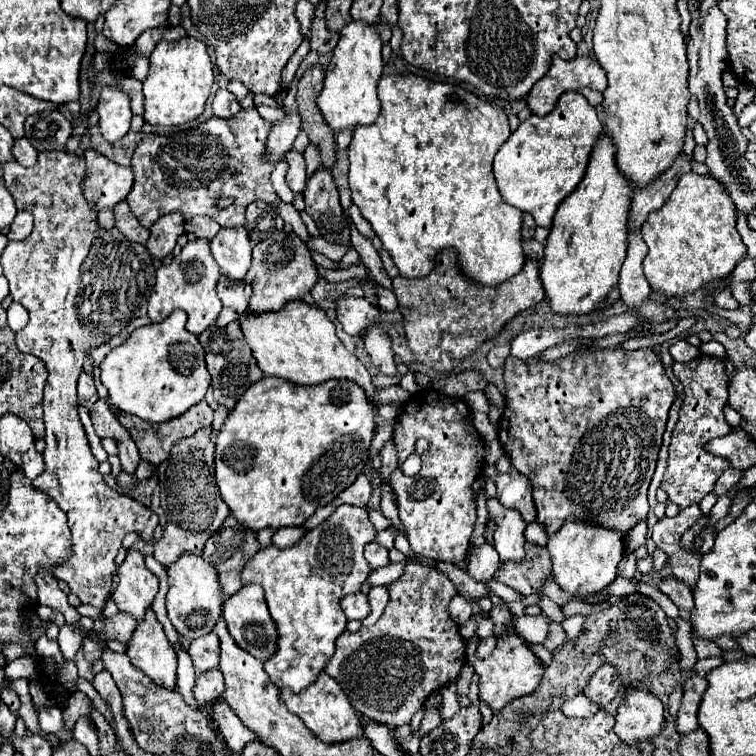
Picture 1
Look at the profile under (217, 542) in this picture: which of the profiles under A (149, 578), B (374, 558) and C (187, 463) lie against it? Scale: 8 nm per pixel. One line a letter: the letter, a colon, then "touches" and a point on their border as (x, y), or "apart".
A: apart
B: apart
C: touches (213, 534)

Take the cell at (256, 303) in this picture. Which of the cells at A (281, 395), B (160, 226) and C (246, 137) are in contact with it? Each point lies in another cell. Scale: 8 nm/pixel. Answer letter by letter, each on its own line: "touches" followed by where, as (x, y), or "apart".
A: apart
B: apart
C: touches (298, 236)

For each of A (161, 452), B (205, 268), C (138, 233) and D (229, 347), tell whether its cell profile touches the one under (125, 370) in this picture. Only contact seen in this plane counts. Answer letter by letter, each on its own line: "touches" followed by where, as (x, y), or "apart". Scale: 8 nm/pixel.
A: touches (164, 420)
B: touches (186, 321)
C: apart
D: touches (205, 359)

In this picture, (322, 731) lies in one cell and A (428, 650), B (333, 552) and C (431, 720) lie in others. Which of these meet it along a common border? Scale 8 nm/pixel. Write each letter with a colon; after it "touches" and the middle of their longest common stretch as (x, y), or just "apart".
A: touches (344, 693)
B: touches (302, 688)
C: apart

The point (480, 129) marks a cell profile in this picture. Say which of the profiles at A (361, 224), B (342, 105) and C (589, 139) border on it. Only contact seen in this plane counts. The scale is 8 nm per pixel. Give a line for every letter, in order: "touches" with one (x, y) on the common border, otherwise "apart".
A: touches (365, 218)
B: touches (380, 107)
C: touches (496, 182)

